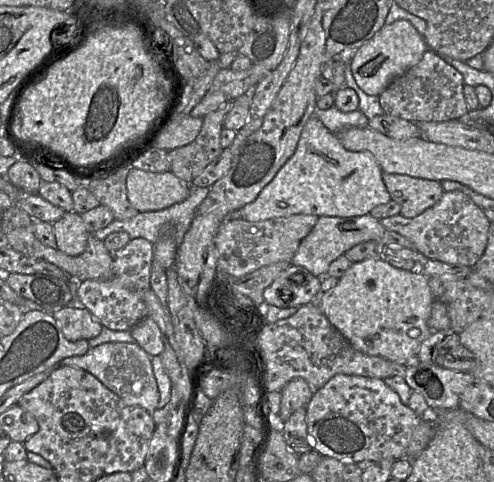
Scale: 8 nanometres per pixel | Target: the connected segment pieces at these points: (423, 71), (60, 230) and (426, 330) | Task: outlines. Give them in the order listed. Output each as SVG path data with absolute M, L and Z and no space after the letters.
M427 50L422 59L404 74L396 77L380 94L379 102L387 115L395 116L414 123L423 121L447 121L459 119L469 110L465 101L463 75L453 66L448 64L433 50Z
M66 212L52 225L57 250L69 256L78 256L85 251L89 231L86 229L81 215L76 212Z
M371 258L353 263L336 287L325 293L319 309L354 349L407 366L415 361L421 344L433 332L428 326L433 302L428 277L424 273L398 269L383 259Z

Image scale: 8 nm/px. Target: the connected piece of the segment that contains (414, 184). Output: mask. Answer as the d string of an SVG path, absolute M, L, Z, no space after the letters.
M383 172L391 200L401 206L400 215L413 218L435 205L445 190L440 181Z

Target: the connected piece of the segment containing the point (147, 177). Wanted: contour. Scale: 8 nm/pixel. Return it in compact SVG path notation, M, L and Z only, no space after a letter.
M132 168L126 177L127 198L138 212L158 211L184 201L191 184L171 172L153 173Z

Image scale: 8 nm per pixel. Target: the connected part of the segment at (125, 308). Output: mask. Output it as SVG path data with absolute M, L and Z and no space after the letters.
M134 238L113 255L113 277L109 280L83 280L76 287L77 303L91 312L91 314L105 328L117 331L127 331L134 328L147 317L144 302L144 292L150 289L150 274L153 262L154 245L144 238Z

